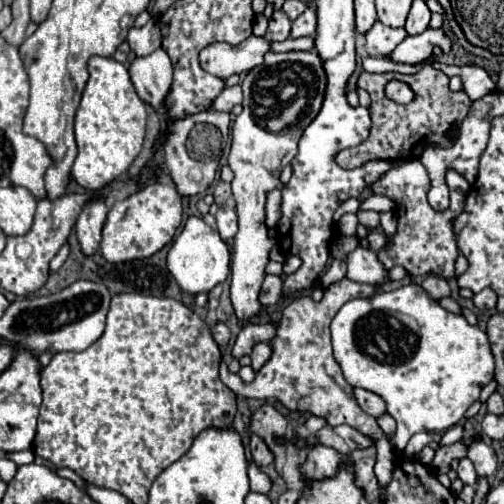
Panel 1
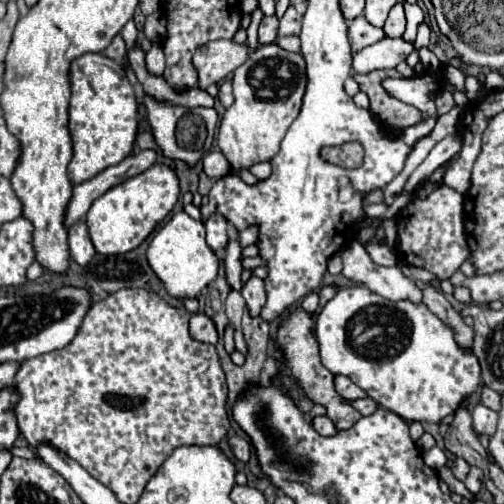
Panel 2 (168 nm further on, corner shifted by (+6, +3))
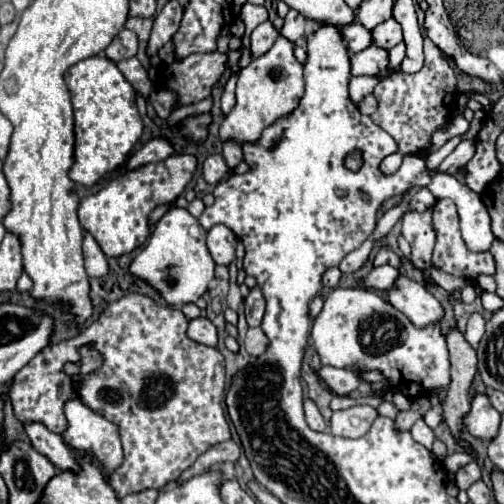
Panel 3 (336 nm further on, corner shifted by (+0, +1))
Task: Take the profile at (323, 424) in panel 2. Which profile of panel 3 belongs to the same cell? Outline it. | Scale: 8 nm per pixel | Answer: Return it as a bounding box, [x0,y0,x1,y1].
[305,400,327,432]

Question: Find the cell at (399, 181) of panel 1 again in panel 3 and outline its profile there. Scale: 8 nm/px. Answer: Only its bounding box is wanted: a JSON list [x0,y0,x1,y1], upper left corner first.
[433,200,495,278]

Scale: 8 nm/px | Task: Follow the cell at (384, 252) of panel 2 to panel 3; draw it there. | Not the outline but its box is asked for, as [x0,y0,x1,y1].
[365,264,399,290]

